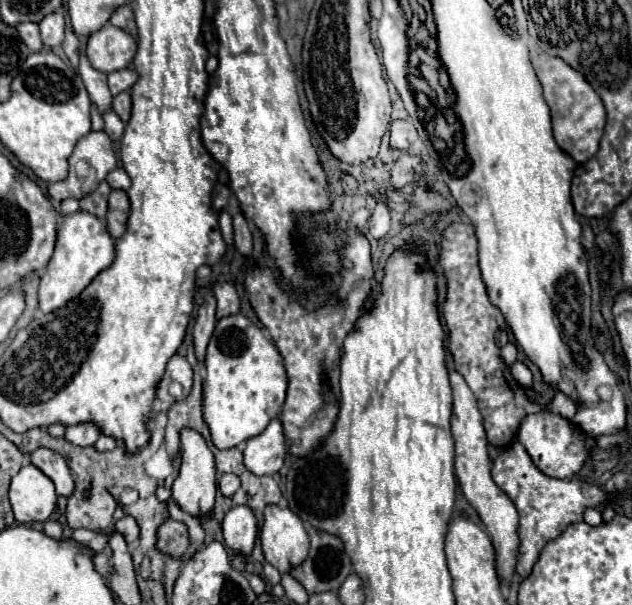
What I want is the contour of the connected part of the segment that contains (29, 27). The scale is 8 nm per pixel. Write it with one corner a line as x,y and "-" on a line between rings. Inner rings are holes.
31,21
19,23
17,31
19,31
19,37
27,43
29,51
41,51
43,49
43,43
39,39
39,27
37,27
37,23
31,23

